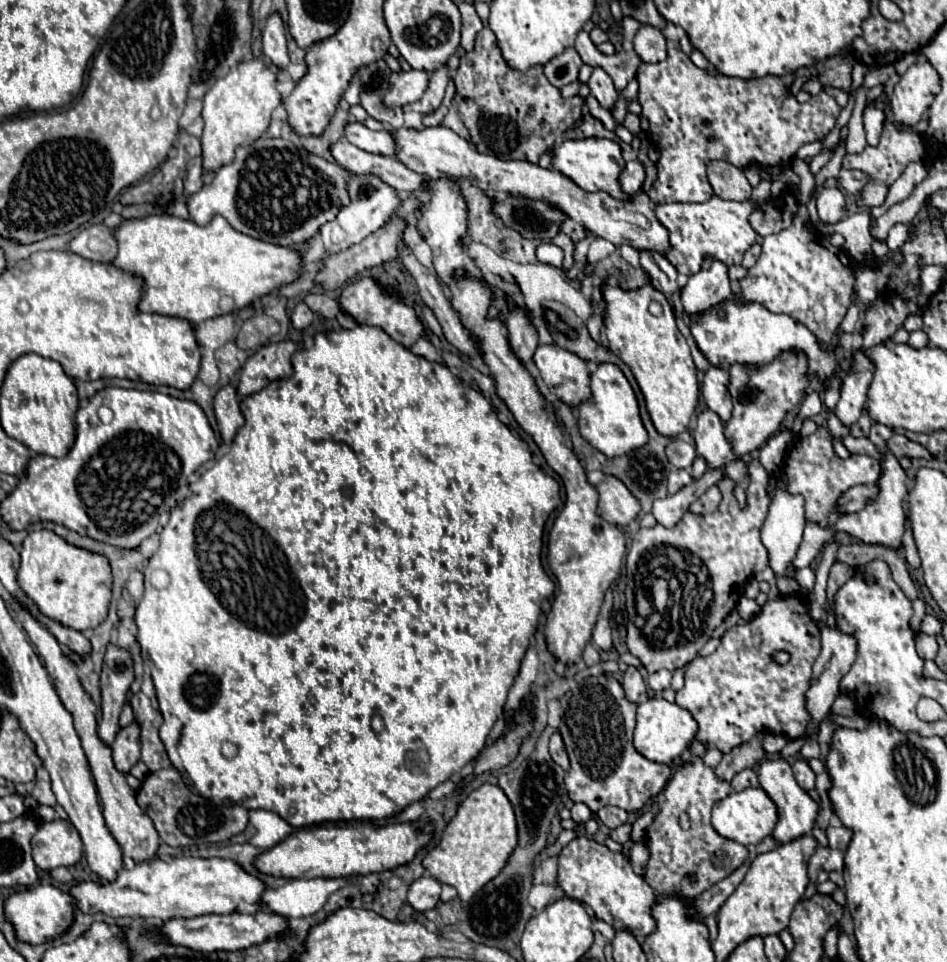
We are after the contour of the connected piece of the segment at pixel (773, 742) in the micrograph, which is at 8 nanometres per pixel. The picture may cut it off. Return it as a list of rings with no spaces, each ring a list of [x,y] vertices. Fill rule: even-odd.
[[[766,734],[763,740],[763,749],[767,753],[780,753],[790,738],[782,735]]]

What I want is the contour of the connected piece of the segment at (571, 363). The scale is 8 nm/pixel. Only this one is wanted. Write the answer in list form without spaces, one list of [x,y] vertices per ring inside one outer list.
[[[539,346],[533,360],[541,380],[561,402],[577,408],[585,402],[585,398],[589,398],[591,374],[587,364],[577,358],[577,354],[555,346]]]

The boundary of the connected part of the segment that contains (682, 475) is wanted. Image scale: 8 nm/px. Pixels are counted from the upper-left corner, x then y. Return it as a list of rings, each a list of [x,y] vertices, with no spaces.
[[[673,468],[671,474],[669,474],[669,494],[675,494],[677,490],[681,490],[683,486],[691,484],[693,478],[687,470],[679,470],[679,468]]]

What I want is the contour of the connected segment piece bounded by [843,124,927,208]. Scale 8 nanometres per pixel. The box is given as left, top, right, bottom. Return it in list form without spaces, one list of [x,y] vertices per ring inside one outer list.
[[[885,124],[881,140],[879,140],[879,146],[867,146],[863,150],[863,154],[849,154],[849,156],[845,156],[843,158],[843,168],[847,168],[847,170],[863,170],[871,178],[865,184],[859,202],[863,206],[869,206],[869,208],[879,206],[885,200],[889,186],[903,174],[905,166],[909,162],[925,160],[925,148],[927,148],[927,144],[923,142],[921,134],[911,132],[911,130],[897,130],[893,124]]]

